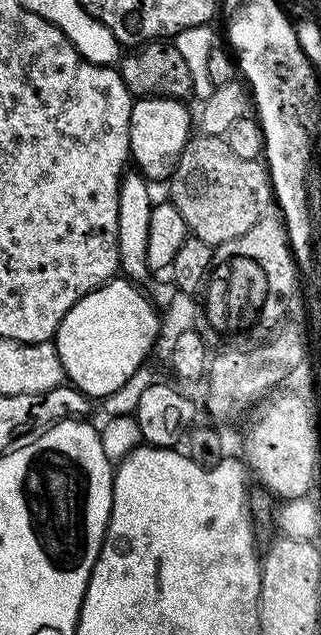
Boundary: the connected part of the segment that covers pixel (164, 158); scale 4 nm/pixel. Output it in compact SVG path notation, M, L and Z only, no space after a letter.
M148 95L135 98L132 109L132 121L128 125L130 138L130 158L133 166L140 172L143 179L169 180L180 161L180 153L184 153L186 142L192 138L192 111L181 99L156 97Z

